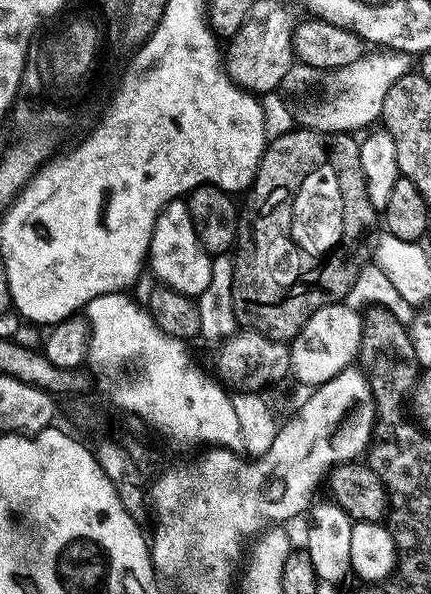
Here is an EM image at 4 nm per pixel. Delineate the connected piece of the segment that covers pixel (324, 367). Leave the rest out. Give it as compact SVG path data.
M331 303L314 311L306 319L296 337L290 341L291 376L296 376L302 384L310 385L309 387L317 387L334 379L339 372L359 358L363 326L361 314L344 303Z

